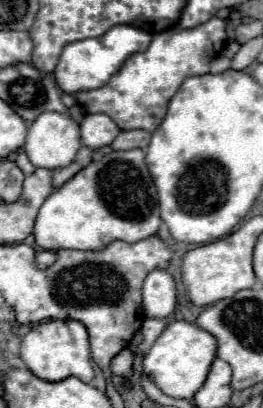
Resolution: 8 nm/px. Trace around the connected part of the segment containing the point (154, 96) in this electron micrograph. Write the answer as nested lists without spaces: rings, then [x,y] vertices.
[[[218,16],[196,28],[172,28],[152,36],[150,46],[144,52],[132,54],[124,66],[110,78],[110,82],[96,90],[78,92],[76,100],[86,114],[108,114],[122,130],[146,130],[152,132],[164,120],[170,98],[176,94],[184,78],[196,74],[208,74],[210,62],[220,54],[226,44],[226,22]]]

